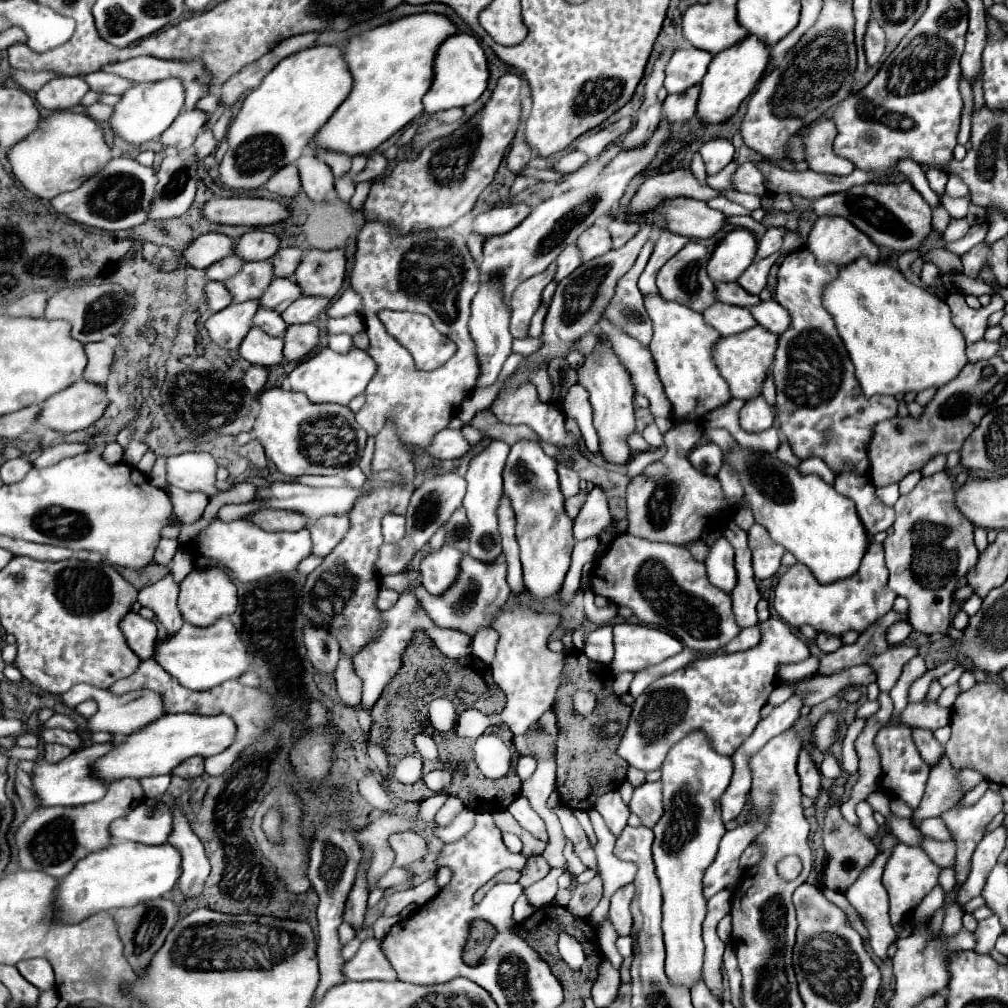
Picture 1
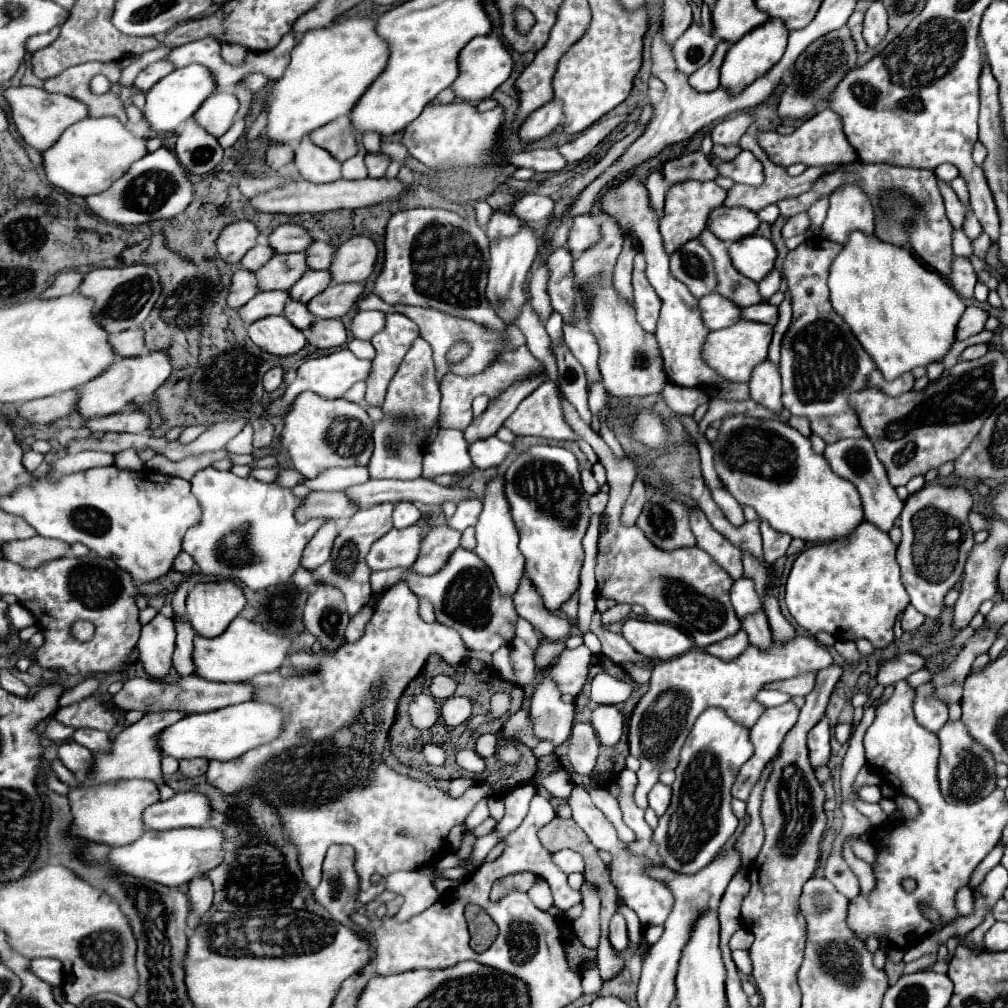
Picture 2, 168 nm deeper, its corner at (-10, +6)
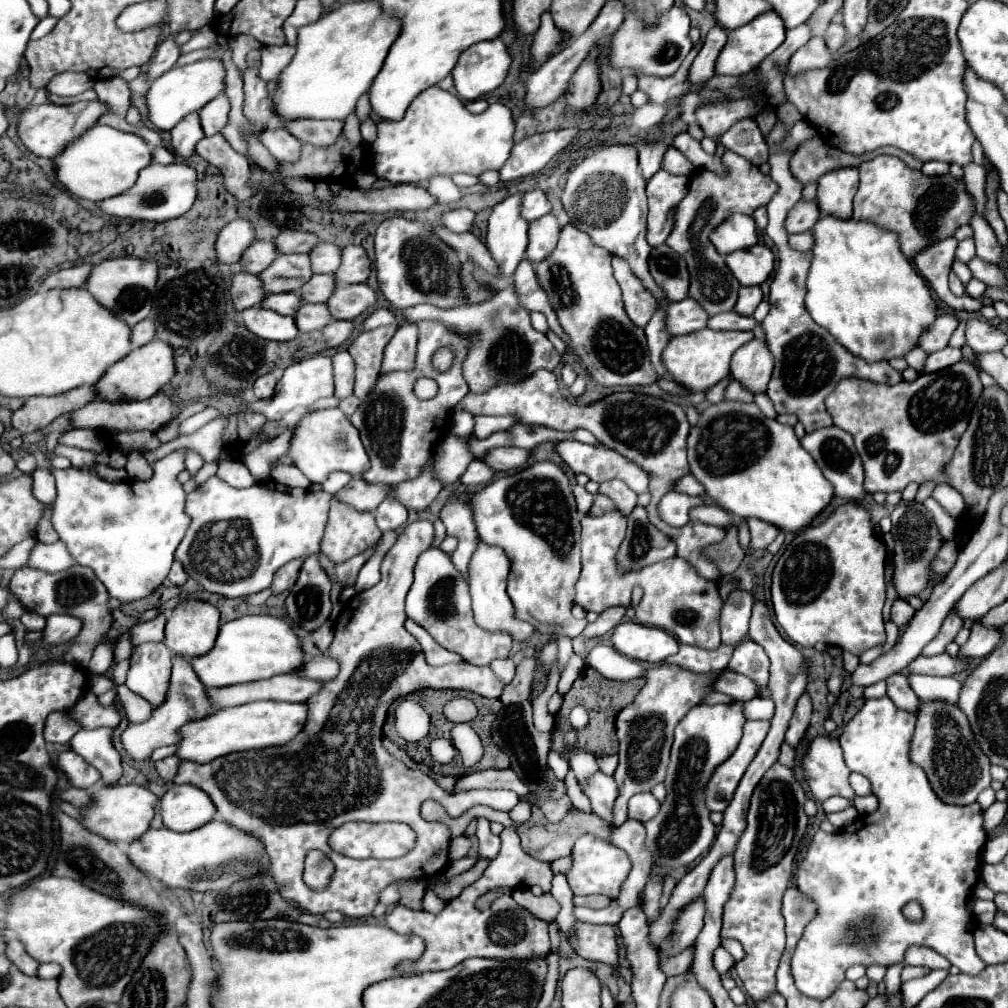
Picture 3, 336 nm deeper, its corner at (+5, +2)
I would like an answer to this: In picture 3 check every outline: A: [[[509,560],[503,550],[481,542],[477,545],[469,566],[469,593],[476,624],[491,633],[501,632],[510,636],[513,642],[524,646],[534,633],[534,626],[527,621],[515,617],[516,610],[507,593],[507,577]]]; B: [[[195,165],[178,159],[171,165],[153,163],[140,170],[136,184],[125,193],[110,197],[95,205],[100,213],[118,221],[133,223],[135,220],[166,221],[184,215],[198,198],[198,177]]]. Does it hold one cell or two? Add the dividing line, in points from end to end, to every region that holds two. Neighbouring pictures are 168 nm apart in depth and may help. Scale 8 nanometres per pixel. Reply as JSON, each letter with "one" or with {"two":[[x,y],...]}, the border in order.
{"A":"one","B":"one"}

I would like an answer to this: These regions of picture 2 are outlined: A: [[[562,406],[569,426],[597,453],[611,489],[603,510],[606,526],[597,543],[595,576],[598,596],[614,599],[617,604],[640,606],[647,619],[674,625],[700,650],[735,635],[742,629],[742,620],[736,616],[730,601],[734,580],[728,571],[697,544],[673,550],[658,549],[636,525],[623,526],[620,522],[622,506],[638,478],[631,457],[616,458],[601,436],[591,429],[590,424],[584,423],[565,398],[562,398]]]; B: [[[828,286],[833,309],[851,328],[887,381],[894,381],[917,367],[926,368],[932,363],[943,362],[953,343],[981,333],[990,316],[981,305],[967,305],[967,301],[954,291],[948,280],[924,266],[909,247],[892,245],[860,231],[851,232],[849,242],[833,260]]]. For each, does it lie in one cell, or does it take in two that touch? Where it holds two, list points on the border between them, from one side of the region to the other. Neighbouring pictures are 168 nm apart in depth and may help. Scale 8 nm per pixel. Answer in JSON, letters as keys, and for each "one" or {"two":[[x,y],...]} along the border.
{"A":"one","B":{"two":[[967,305],[956,324],[955,335],[958,340]]}}

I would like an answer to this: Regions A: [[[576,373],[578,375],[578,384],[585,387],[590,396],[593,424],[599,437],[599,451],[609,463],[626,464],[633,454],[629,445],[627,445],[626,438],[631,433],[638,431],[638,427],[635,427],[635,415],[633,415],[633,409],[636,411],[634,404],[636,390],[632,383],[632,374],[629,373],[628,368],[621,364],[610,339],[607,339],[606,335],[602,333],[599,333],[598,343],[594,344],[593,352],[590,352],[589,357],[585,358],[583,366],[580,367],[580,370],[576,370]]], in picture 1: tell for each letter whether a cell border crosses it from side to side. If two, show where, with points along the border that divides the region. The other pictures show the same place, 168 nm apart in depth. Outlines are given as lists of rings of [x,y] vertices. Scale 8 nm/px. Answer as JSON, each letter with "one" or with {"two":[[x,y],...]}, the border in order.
{"A":"one"}

